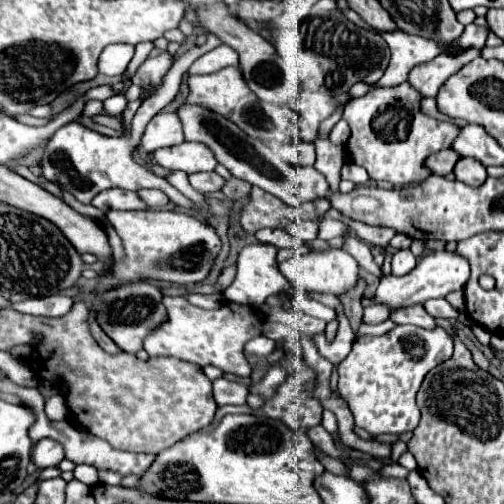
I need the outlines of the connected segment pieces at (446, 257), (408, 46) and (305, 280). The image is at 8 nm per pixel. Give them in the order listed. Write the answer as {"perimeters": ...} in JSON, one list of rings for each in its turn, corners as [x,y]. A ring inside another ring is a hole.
{"perimeters":[[[[457,250],[427,252],[421,258],[421,262],[417,262],[417,266],[401,278],[381,272],[379,288],[375,292],[375,300],[389,304],[391,310],[401,308],[401,306],[411,306],[411,304],[417,304],[417,302],[423,304],[429,298],[443,298],[453,290],[461,290],[467,280],[469,280],[469,260],[465,256],[461,256]]],[[[401,30],[391,32],[379,32],[379,36],[389,44],[391,48],[391,62],[383,74],[383,78],[377,82],[381,86],[397,86],[407,80],[407,74],[413,66],[433,60],[441,54],[441,46],[429,38],[411,36]]],[[[329,248],[329,250],[321,250],[321,252],[313,250],[307,254],[295,254],[293,258],[279,263],[279,270],[289,280],[294,290],[299,290],[306,295],[306,291],[315,290],[315,292],[327,292],[327,294],[337,296],[337,294],[353,288],[357,282],[357,262],[343,248]]]]}

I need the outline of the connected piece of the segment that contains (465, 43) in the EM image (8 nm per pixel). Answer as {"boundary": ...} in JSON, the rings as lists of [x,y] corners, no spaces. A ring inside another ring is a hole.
{"boundary":[[[475,23],[465,26],[463,34],[459,37],[459,46],[463,48],[482,48],[485,46],[488,31]],[[478,27],[478,29],[476,29]],[[472,33],[472,35],[468,35]]]}

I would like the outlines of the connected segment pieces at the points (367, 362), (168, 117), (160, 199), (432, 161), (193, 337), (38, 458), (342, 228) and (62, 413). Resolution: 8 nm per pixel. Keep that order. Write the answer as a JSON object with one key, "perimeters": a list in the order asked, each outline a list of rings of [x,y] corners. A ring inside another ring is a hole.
{"perimeters":[[[[395,326],[385,336],[361,336],[353,342],[351,354],[339,364],[339,394],[347,400],[355,424],[369,434],[401,434],[411,432],[419,422],[419,410],[415,406],[415,394],[425,378],[425,374],[439,362],[445,362],[453,354],[453,340],[445,328],[437,326],[433,330],[417,326]]],[[[159,112],[157,116],[153,116],[141,136],[141,146],[147,152],[155,152],[159,148],[175,146],[181,142],[183,142],[183,130],[175,112],[169,114]]],[[[141,190],[139,196],[149,204],[149,208],[153,210],[159,210],[159,208],[165,208],[169,204],[169,198],[161,192],[161,190]]],[[[447,148],[447,150],[441,150],[441,152],[437,152],[437,154],[431,154],[425,164],[429,166],[429,170],[433,170],[433,174],[447,176],[447,174],[453,172],[453,168],[455,168],[455,164],[457,164],[459,158],[461,158],[461,156],[459,156],[455,150]]],[[[165,296],[163,304],[169,312],[167,322],[163,322],[149,338],[145,338],[143,348],[151,358],[157,356],[173,356],[185,362],[193,362],[199,366],[213,364],[221,368],[223,372],[231,372],[235,376],[249,376],[251,366],[247,358],[243,356],[243,346],[261,334],[257,324],[251,318],[251,312],[247,312],[237,302],[227,302],[221,308],[205,310],[189,304],[183,298]]],[[[43,438],[35,444],[31,458],[39,468],[49,468],[49,466],[57,466],[65,458],[65,454],[63,454],[63,446],[57,440]]],[[[321,220],[321,228],[319,228],[319,238],[321,240],[331,240],[337,236],[343,236],[347,232],[347,226],[339,220]]],[[[57,394],[46,400],[45,414],[47,414],[49,420],[67,420],[69,408],[67,408],[65,397],[61,394]]]]}

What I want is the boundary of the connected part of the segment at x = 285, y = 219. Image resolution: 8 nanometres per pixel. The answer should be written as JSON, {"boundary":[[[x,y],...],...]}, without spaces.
{"boundary":[[[253,186],[251,200],[241,212],[241,226],[245,232],[257,232],[261,228],[287,228],[291,224],[291,206]]]}

